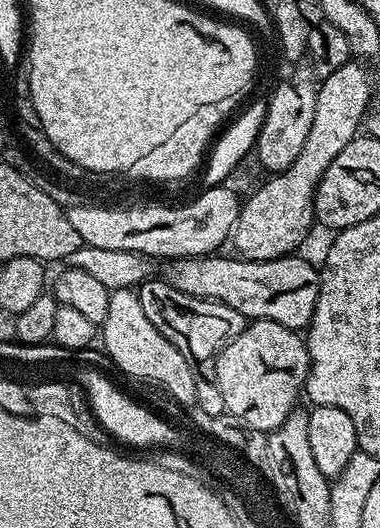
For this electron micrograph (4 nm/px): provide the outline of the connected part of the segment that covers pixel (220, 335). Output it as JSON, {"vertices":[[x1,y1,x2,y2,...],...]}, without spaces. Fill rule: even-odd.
{"vertices":[[180,292,170,296,174,296,166,301,170,314,160,321,162,334,173,343,176,351,180,351,180,355,184,355,184,359,188,359,192,367,192,379,196,383,197,408,202,408,207,418,215,417,226,412,226,408,224,395,220,395,220,387,216,383,214,364,220,351,224,351,224,347,228,347,228,343,232,343,232,339,236,339,236,335,240,335,240,331,246,329,247,318,242,317,240,311,219,301,200,299]]}

